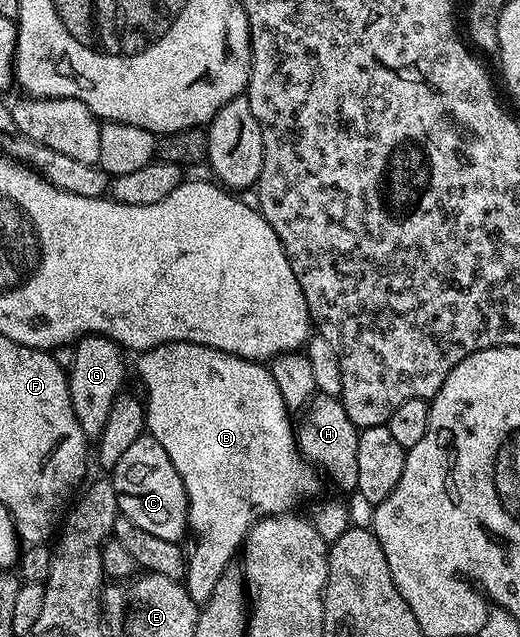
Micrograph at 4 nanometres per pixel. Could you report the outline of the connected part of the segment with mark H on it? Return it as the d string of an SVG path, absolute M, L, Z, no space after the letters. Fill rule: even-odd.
M318 392L303 410L302 416L302 425L300 421L296 433L299 452L315 468L324 475L326 473L340 490L355 492L359 483L356 454L360 431L348 417L341 400Z

